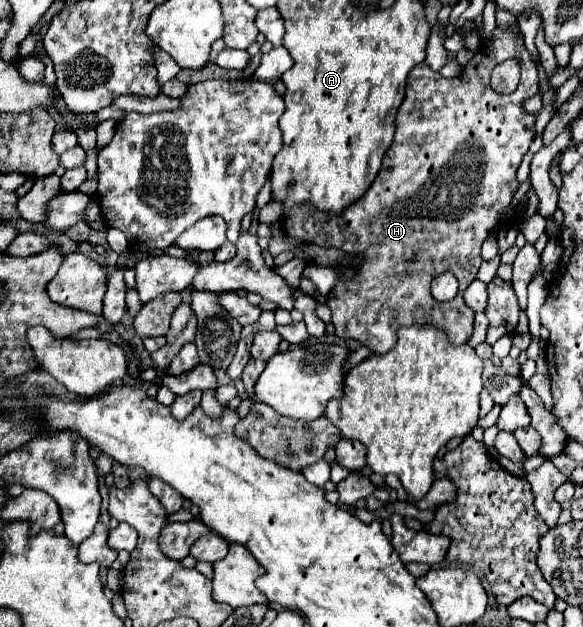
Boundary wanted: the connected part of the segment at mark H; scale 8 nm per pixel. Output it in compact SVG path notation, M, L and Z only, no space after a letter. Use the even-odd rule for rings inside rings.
M511 26L511 28L495 28L489 42L481 42L481 50L479 54L475 54L463 68L463 72L457 76L457 78L443 78L439 72L433 72L425 62L417 64L411 72L409 72L409 78L407 78L407 96L397 112L397 130L395 130L395 138L393 138L393 144L389 146L389 150L385 152L383 156L383 164L381 164L381 170L375 178L375 182L371 184L371 188L363 194L363 198L359 198L357 202L353 202L351 206L347 206L347 210L343 210L339 216L331 216L327 212L321 212L321 210L315 210L313 206L299 206L299 210L291 210L291 214L287 214L281 222L283 226L283 232L291 238L299 238L303 240L305 244L317 244L317 246L323 246L323 248L339 248L343 250L345 254L353 256L353 258L361 258L359 264L353 264L351 268L355 268L355 276L353 280L357 284L353 284L353 280L337 280L337 284L331 288L331 292L327 294L327 306L331 310L331 322L335 324L335 336L339 338L347 338L347 340L357 340L361 342L361 346L369 348L373 354L383 354L387 350L391 350L395 344L397 344L397 328L401 326L411 326L411 324L419 324L419 326L435 326L435 328L441 328L447 332L449 336L449 342L459 346L463 342L467 342L473 334L473 322L475 322L475 312L465 304L463 300L463 292L467 290L467 286L475 280L477 276L477 270L481 266L481 244L483 240L489 236L489 230L499 226L501 224L501 218L505 218L505 224L509 224L513 218L515 218L515 210L511 208L511 202L513 202L513 196L515 196L515 190L519 188L519 182L517 182L517 168L523 160L523 156L527 154L533 138L535 138L535 116L529 114L525 108L523 108L523 102L533 98L535 94L539 92L539 72L537 72L537 62L531 58L529 50L525 48L523 44L523 34L519 32L517 26ZM507 58L517 58L519 66L521 66L521 80L519 80L519 86L513 94L495 94L495 90L491 88L489 84L489 76L491 76L491 70L495 68L495 64L499 64L501 60L507 60ZM451 270L455 274L455 278L459 280L459 294L449 300L449 302L437 302L431 294L429 294L429 286L431 286L431 280L443 272ZM351 286L357 286L357 292L355 294L349 294L349 288Z

